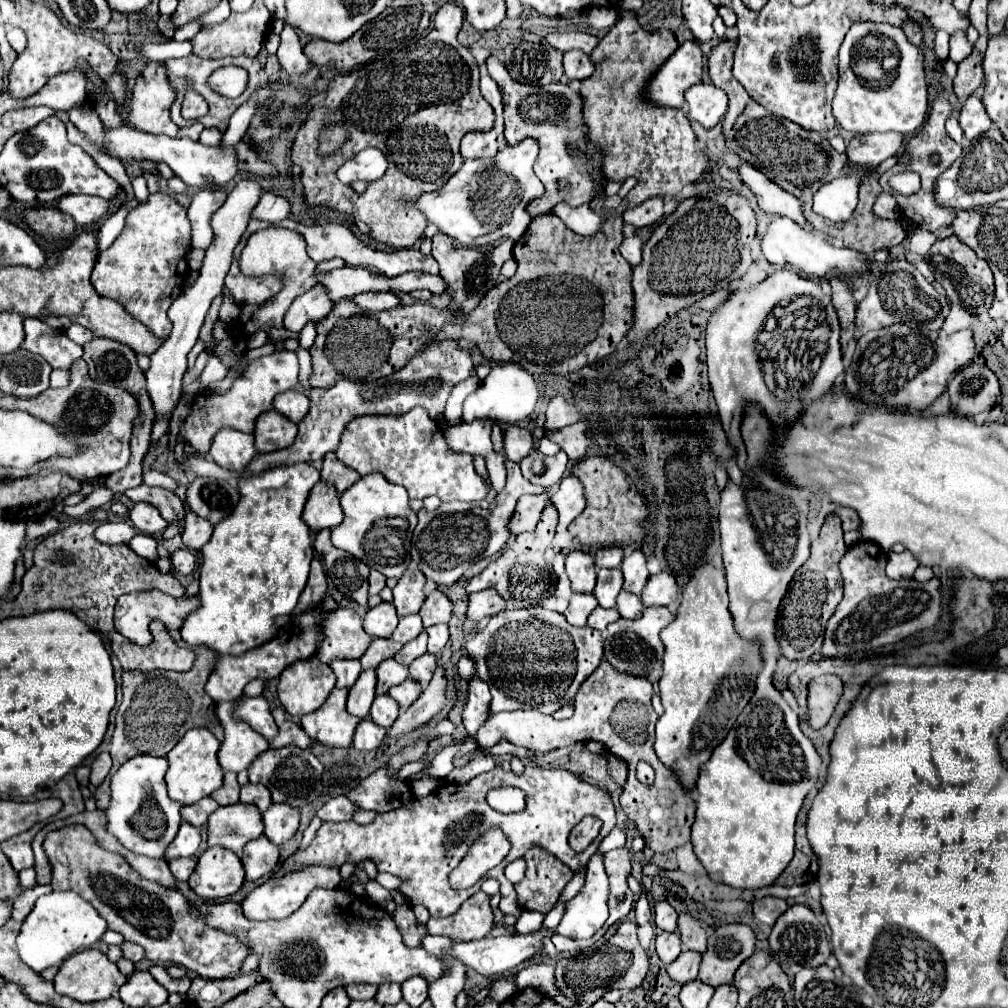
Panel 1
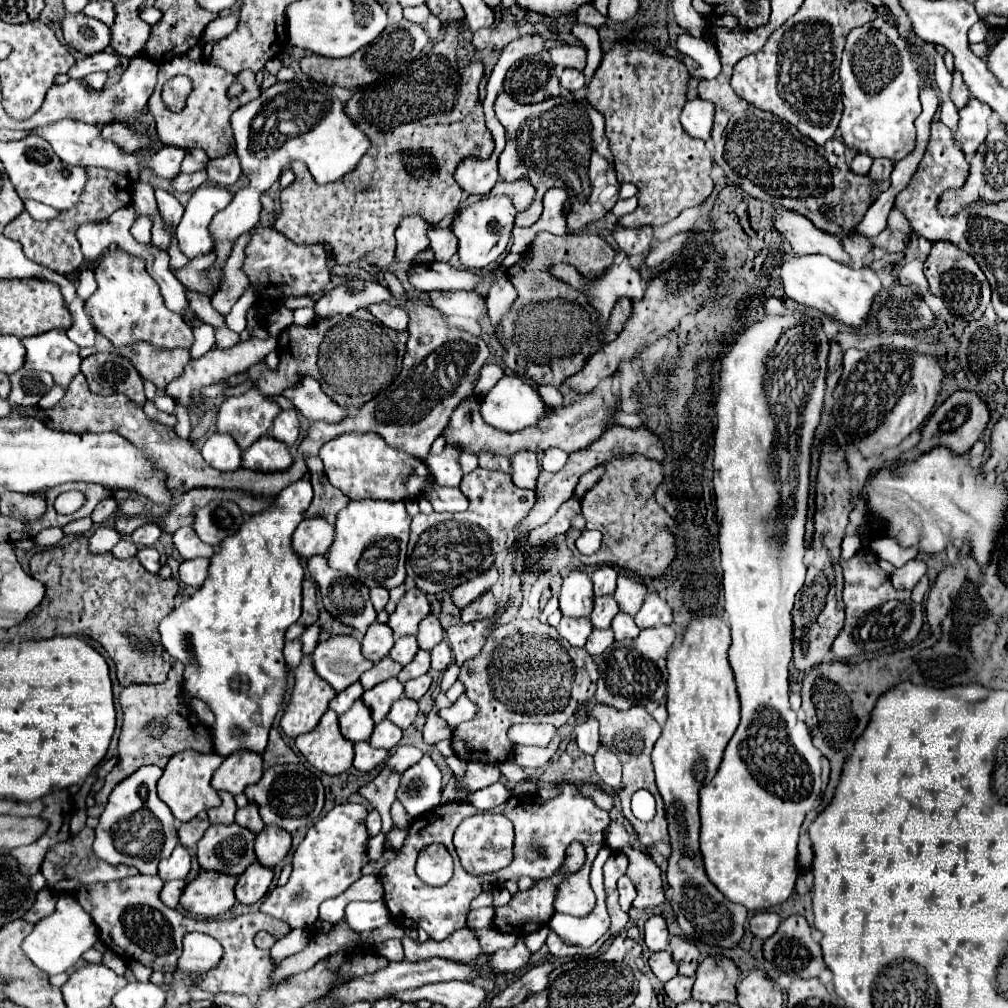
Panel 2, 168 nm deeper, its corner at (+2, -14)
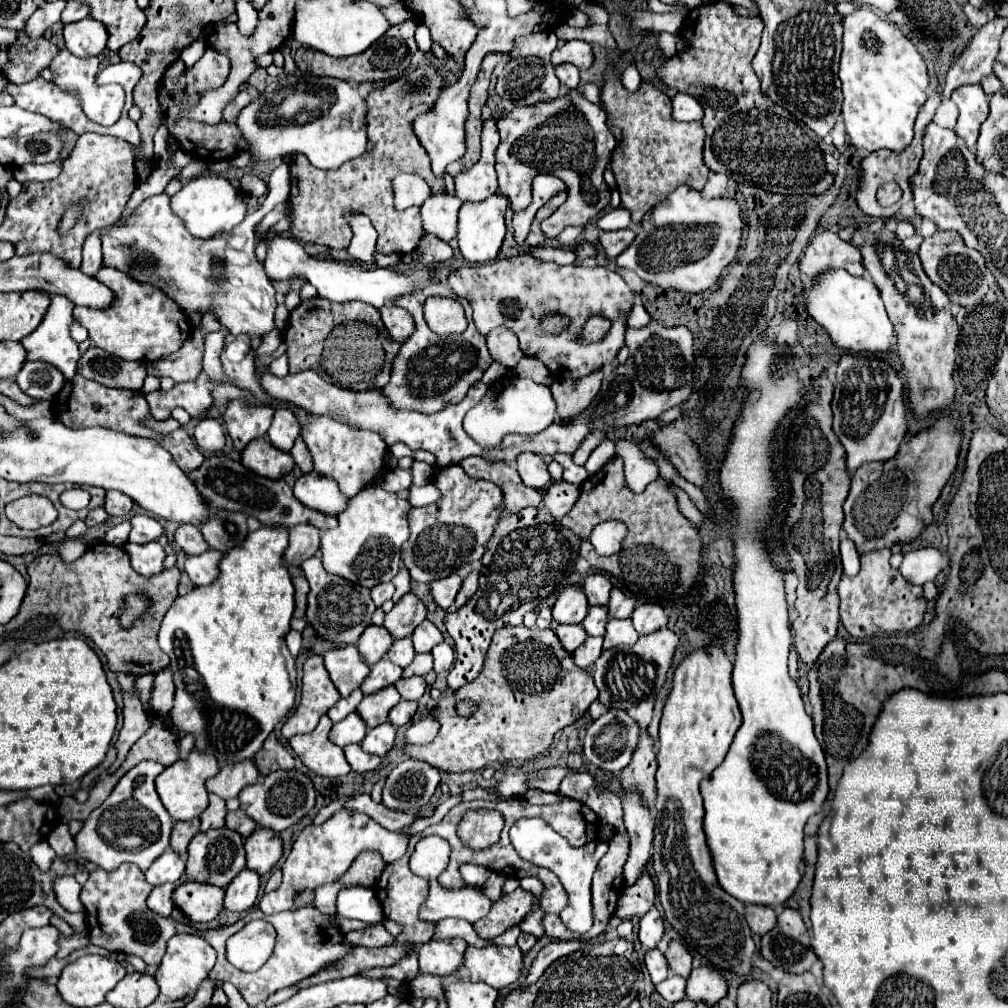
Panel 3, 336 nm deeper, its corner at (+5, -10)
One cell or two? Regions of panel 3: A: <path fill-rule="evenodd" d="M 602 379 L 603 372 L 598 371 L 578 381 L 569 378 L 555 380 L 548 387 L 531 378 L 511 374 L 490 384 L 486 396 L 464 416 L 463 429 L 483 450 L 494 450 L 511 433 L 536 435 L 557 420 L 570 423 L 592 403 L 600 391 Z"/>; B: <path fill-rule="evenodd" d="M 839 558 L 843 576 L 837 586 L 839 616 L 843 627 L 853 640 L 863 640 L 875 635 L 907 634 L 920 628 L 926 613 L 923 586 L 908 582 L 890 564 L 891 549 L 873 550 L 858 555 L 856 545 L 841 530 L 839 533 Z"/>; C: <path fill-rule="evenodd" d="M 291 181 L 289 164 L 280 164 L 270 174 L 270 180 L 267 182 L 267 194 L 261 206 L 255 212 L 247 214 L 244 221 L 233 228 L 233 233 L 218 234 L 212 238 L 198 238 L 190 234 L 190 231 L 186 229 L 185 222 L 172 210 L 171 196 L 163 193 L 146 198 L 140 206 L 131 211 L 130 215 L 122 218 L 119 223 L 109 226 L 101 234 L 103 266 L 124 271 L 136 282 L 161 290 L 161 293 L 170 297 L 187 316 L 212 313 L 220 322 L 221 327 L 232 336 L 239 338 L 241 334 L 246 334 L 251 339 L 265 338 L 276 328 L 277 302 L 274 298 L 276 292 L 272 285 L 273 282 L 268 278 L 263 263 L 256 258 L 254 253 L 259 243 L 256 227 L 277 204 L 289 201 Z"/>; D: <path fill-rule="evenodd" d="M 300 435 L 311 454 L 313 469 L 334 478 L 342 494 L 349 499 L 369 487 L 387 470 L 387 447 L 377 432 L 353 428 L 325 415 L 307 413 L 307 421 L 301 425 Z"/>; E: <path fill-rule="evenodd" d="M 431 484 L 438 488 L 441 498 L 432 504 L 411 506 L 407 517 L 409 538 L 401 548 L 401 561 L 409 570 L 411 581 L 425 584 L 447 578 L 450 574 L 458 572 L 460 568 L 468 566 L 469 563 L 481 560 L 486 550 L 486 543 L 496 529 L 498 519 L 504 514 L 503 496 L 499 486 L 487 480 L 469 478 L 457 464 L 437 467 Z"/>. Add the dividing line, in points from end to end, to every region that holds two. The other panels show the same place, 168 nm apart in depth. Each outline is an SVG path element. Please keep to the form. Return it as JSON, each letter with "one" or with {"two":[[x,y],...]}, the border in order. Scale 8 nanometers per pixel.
{"A":{"two":[[550,387],[549,389],[556,404],[558,419]]},"B":{"two":[[859,555],[858,570],[852,575],[843,575]]},"C":"one","D":"one","E":"one"}

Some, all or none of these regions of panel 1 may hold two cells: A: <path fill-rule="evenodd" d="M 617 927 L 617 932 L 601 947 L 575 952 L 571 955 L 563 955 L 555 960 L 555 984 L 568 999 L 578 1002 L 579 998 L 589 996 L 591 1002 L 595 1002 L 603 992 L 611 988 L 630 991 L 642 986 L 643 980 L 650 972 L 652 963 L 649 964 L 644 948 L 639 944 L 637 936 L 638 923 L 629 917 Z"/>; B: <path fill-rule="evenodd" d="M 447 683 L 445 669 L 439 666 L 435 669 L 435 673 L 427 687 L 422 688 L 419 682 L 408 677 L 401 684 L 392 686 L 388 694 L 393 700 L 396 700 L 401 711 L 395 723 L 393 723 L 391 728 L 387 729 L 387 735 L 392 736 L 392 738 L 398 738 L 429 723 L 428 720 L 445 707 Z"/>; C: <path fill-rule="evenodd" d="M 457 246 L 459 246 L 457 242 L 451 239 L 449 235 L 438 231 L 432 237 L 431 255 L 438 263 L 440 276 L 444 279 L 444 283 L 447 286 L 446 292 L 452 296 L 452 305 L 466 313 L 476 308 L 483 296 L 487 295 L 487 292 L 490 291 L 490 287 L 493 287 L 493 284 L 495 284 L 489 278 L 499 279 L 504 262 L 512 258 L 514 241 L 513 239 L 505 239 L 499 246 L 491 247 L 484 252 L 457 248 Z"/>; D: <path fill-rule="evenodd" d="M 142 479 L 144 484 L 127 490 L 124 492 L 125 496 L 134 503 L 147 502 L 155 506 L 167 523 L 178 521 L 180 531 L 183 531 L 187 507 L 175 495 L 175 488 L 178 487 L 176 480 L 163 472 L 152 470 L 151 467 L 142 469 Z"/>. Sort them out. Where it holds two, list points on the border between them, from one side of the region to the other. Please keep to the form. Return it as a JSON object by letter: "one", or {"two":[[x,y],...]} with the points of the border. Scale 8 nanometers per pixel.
{"A":"one","B":{"two":[[423,688],[419,695],[401,710]]},"C":"one","D":{"two":[[144,484],[148,483],[151,486],[159,486],[174,491]]}}

